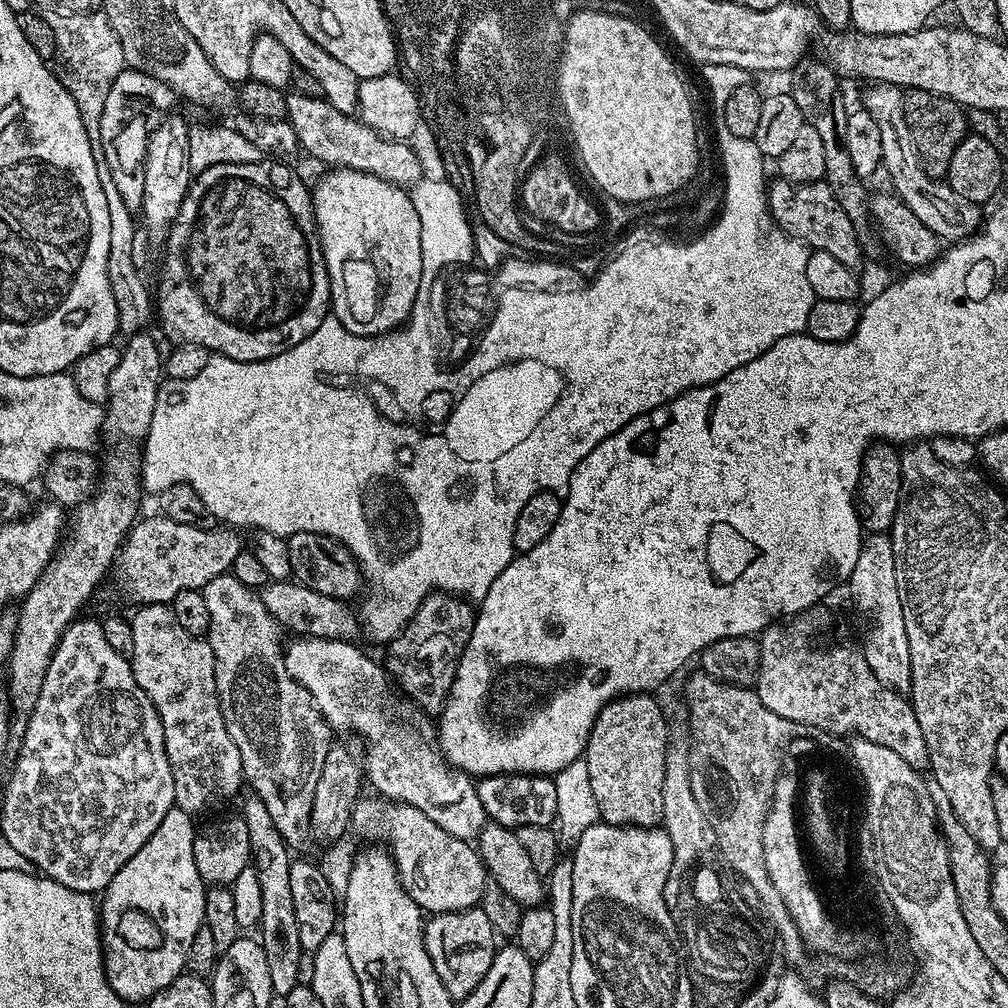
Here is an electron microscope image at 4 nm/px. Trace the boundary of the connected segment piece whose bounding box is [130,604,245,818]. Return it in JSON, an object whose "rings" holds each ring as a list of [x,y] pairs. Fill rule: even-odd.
{"rings":[[[142,604],[135,611],[130,616],[134,630],[134,654],[130,661],[132,673],[162,722],[166,758],[174,774],[175,807],[196,818],[199,812],[208,812],[226,803],[239,790],[240,784],[242,788],[245,783],[242,754],[238,754],[238,746],[234,746],[234,738],[230,738],[230,730],[226,730],[226,722],[222,718],[214,654],[207,639],[186,634],[186,630],[178,626],[178,618],[174,618],[169,605]]]}

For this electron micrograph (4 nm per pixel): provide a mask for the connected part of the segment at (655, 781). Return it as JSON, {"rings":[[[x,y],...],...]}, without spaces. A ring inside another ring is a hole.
{"rings":[[[633,694],[610,701],[590,730],[582,763],[590,773],[594,802],[598,802],[603,823],[654,828],[663,821],[662,782],[670,733],[654,697]]]}

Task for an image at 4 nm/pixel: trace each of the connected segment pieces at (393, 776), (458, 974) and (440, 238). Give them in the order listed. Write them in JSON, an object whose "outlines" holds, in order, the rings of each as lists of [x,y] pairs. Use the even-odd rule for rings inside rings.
{"outlines":[[[[313,636],[296,638],[285,647],[284,665],[290,676],[310,693],[333,733],[357,732],[364,736],[369,748],[368,753],[363,753],[362,768],[367,783],[369,780],[380,791],[377,793],[381,797],[422,810],[430,822],[442,826],[442,830],[454,838],[475,841],[486,823],[476,780],[448,763],[440,748],[438,728],[433,717],[417,708],[416,703],[396,687],[387,671],[381,665],[379,668],[362,649],[356,647],[360,646],[346,640],[319,640]]],[[[477,906],[461,912],[435,913],[424,925],[424,945],[430,954],[430,962],[434,970],[438,970],[438,978],[442,978],[442,986],[446,986],[453,1002],[459,1002],[476,989],[482,978],[486,978],[486,970],[490,970],[490,962],[494,962],[496,957],[498,937],[490,926],[490,918],[486,918],[484,911]]],[[[421,178],[410,188],[422,230],[422,283],[431,283],[433,273],[447,261],[466,261],[466,257],[473,252],[472,224],[464,213],[465,201],[461,200],[458,190],[454,190],[447,178],[439,179]]]]}

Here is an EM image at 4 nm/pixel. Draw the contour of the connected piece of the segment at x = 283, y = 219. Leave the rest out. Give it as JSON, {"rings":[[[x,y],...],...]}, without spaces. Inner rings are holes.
{"rings":[[[268,163],[219,164],[213,168],[207,168],[205,172],[195,173],[188,193],[185,195],[185,200],[181,204],[178,222],[174,223],[169,230],[168,241],[162,252],[164,253],[164,281],[161,282],[158,292],[155,291],[154,294],[155,319],[160,319],[161,330],[164,331],[166,339],[172,340],[173,345],[193,344],[194,346],[202,346],[208,349],[209,353],[242,362],[269,360],[286,350],[290,350],[290,346],[298,346],[298,342],[302,342],[310,334],[314,334],[314,330],[318,330],[318,326],[329,316],[332,303],[330,278],[326,270],[324,255],[320,249],[320,235],[316,233],[316,215],[312,209],[312,192],[309,185],[308,188],[304,185],[304,180],[298,173],[291,172],[284,165],[287,163]],[[294,296],[296,296],[296,317],[299,320],[290,320],[283,327],[277,330],[268,330],[268,332],[257,332],[257,334],[244,332],[244,322],[270,322],[270,320],[276,320],[280,314],[284,316],[288,312],[288,308],[294,304]]]}

